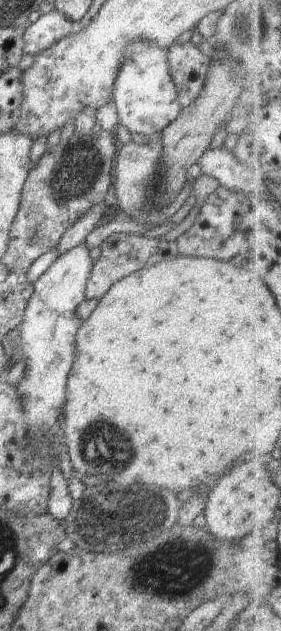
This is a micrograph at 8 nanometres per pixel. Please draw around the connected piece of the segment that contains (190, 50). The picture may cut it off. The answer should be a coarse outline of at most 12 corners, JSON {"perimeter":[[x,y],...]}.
{"perimeter":[[190,41],[167,51],[182,107],[203,90],[212,57]]}

